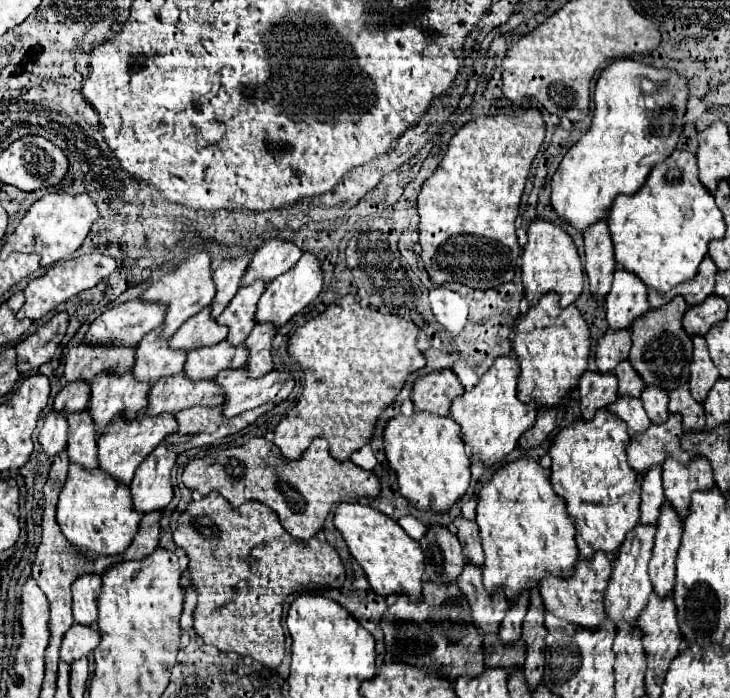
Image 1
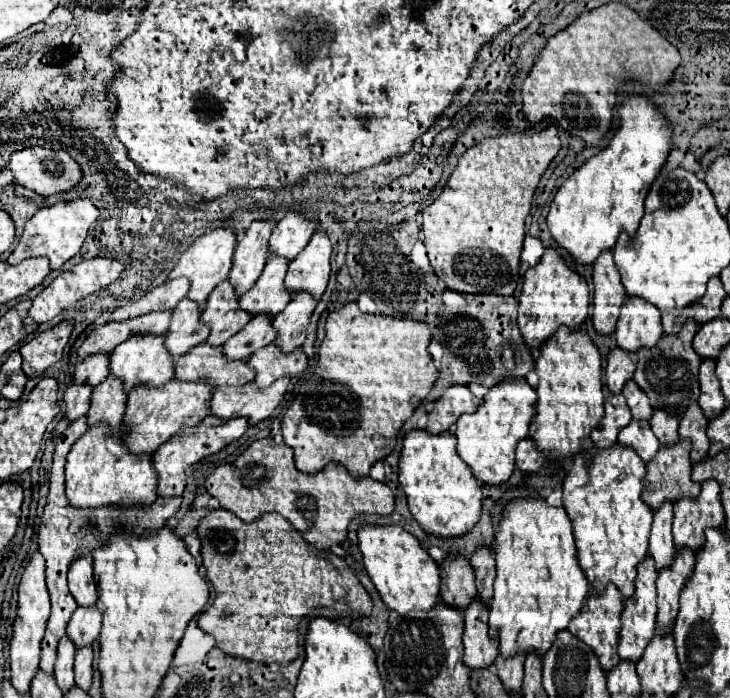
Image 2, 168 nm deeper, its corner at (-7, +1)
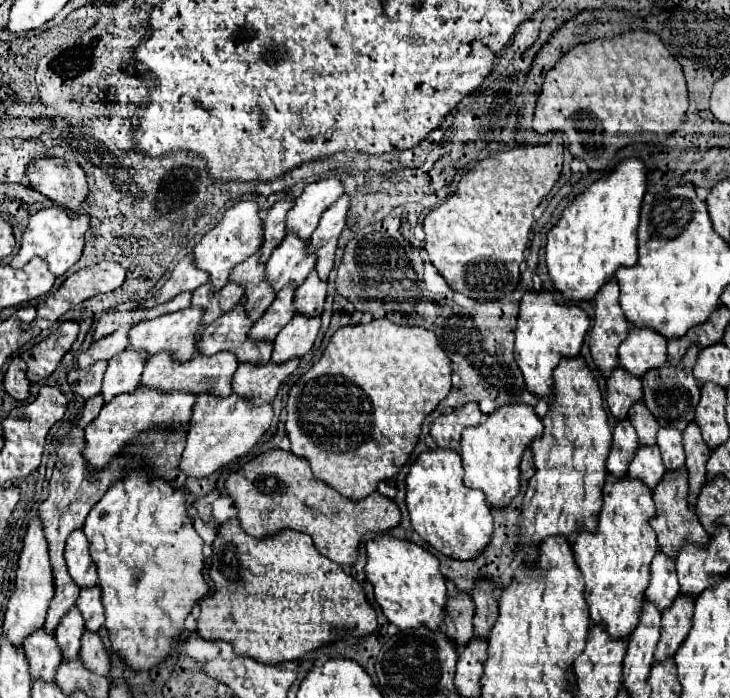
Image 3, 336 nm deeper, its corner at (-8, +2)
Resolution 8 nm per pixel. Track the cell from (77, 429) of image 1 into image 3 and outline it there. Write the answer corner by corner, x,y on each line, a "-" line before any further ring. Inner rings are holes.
125,349
109,361
105,379
103,379
103,397
111,401
119,393
129,393
139,387
139,377
143,373
143,365
147,363
147,353
135,353
133,349

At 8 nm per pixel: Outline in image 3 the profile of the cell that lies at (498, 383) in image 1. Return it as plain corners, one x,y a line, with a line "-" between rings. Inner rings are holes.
507,405
491,415
483,415
479,427
469,427
463,431
459,455
463,459
465,485
471,489
481,489
491,507
507,507
521,487
519,463
523,451
531,445
531,441
535,441
541,435
543,423
529,405

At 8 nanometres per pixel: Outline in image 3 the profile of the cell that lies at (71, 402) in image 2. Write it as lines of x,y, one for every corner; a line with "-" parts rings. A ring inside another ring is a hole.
97,361
95,365
85,367
85,369
81,369
81,367
71,369
69,385
71,385
73,393
83,397
83,399
99,395
101,393
101,383
103,383
105,369
107,369
105,361

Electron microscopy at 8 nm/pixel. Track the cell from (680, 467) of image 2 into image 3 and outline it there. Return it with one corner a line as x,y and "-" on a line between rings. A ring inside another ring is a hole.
681,471
665,473
663,481
657,485
657,489
653,493
657,517
651,521
651,525
657,533
659,547
663,553
667,553
667,557
675,557
675,553
679,553
679,549
683,547
683,541
695,541
695,545
707,545
707,541
709,541
709,535
705,533
703,525
699,523
687,497
689,497
689,489
687,489
687,473
685,471
683,473

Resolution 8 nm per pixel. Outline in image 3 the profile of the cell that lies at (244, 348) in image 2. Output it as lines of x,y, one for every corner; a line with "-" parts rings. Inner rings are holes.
287,285
287,289
281,289
277,293
277,299
271,303
271,307
259,317
259,321
251,329
253,339
273,339
295,315
295,289

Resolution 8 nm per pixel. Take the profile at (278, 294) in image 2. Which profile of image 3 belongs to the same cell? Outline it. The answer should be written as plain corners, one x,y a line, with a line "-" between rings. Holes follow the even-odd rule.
287,233
267,261
267,279
279,291
287,283
301,285
315,267
315,253
307,253
309,241

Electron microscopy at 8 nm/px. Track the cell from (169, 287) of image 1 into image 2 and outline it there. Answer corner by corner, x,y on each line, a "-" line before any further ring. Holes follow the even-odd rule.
216,228
212,232
206,232
202,236
198,236
190,248
182,254
182,258
178,260
178,264
174,266
174,270
168,274
168,278
188,278
190,280
190,292
188,298
198,302
198,306
206,304
206,298
210,296
210,292
228,278
230,268
232,268
232,254
234,254
234,246
236,246
236,236
230,228

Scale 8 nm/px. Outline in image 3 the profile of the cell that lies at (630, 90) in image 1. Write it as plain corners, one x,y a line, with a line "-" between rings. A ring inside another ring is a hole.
627,159
621,161
613,173
605,175
597,183
591,183
579,197
571,201
571,205
563,211
559,223
549,231
547,237
547,269
553,283
553,289
563,295
567,303
593,301
599,289
615,277
619,267
637,265
637,225
639,225
639,209
647,187
647,171
643,161

